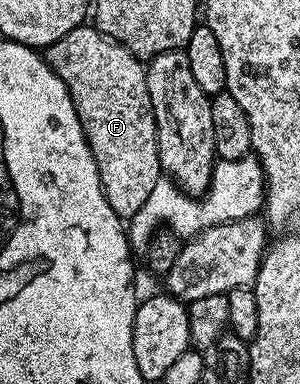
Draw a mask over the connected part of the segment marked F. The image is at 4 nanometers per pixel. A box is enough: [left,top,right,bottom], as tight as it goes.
[43,24,163,220]

